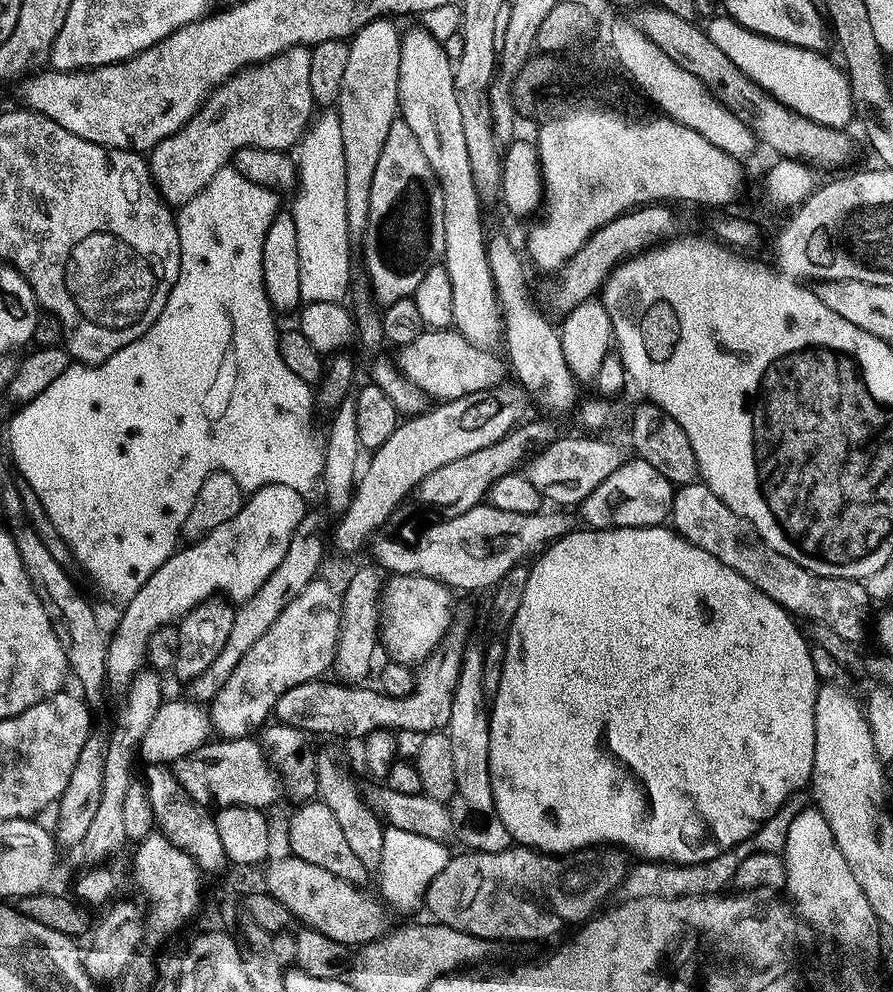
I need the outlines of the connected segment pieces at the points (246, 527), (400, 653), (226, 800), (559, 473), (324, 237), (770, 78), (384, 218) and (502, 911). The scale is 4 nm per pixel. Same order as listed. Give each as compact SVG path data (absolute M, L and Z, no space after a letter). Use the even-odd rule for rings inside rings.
M266 484L255 489L245 499L244 505L222 526L218 526L203 540L189 543L173 552L138 590L138 594L123 605L124 613L116 624L116 633L111 633L108 642L106 674L108 688L123 693L132 677L145 667L148 654L148 639L154 630L167 624L176 624L194 606L215 597L217 593L229 601L249 600L274 574L282 554L290 546L290 538L302 522L306 511L305 493L290 490L290 486Z
M425 576L387 577L380 602L379 639L388 651L387 659L394 664L419 666L437 651L441 640L454 623L452 616L453 589L441 580Z
M243 736L237 740L217 739L203 744L198 750L175 761L178 782L203 808L219 810L226 807L268 807L282 796L282 781L275 768L268 763L259 739Z
M563 436L539 449L527 461L526 475L531 486L541 493L545 501L553 500L556 506L578 506L593 490L602 486L602 482L606 482L614 470L625 464L626 456L620 453L618 445L600 440L604 438Z
M332 110L311 123L298 144L297 187L290 211L294 218L298 247L298 271L301 273L301 299L305 303L339 303L349 291L350 253L346 172L342 134L337 113ZM344 295L344 297L342 297Z
M727 14L713 15L707 21L706 31L714 46L718 46L718 50L722 50L722 54L726 54L734 66L741 68L757 86L788 108L827 128L844 130L854 120L852 91L847 75L839 67L836 69L827 60L827 55L759 36Z
M397 118L390 126L382 154L379 155L378 166L375 167L370 187L369 221L366 222L362 245L364 276L377 305L387 306L399 299L411 297L418 282L422 282L429 270L443 261L446 242L446 226L442 222L443 205L442 186L434 170L430 170L430 162L426 162L426 154L422 154L422 146L418 146L414 130L410 130L410 126L406 126L402 118Z
M511 846L500 853L464 850L461 856L453 855L442 874L428 884L423 905L435 923L483 940L548 940L563 928L571 929L593 919L603 909L600 907L604 899L615 888L619 889L630 875L627 859L629 857L615 846L593 846L575 854L539 852L523 846Z

